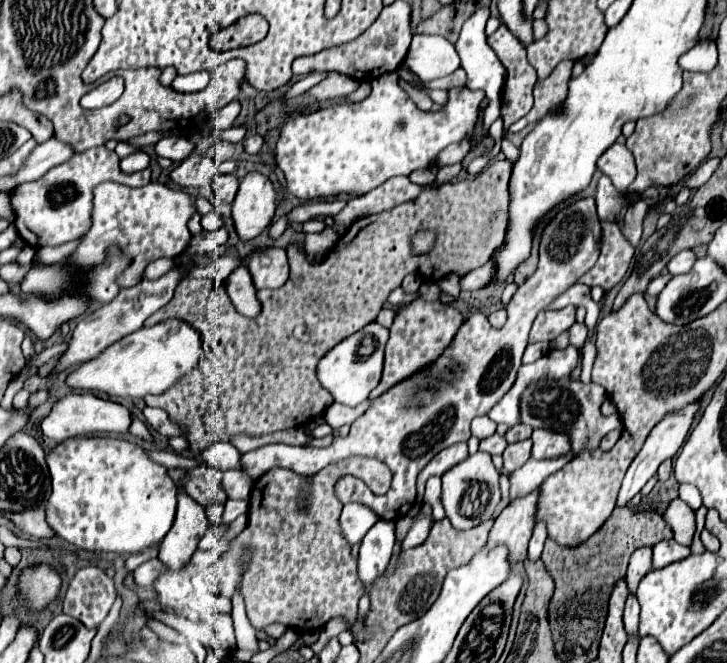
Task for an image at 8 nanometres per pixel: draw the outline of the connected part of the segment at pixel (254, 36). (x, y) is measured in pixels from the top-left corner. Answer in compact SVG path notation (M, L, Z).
M252 14L252 16L240 18L236 24L228 26L228 28L222 28L220 32L212 34L210 50L226 52L226 50L250 46L250 44L260 42L266 34L268 34L268 22L262 16Z

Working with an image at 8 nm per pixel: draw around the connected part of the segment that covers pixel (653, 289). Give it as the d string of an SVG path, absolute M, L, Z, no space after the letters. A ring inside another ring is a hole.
M664 272L664 274L660 274L660 276L656 276L650 284L648 284L648 290L646 290L646 294L650 294L650 296L658 296L660 292L662 292L662 288L668 284L668 280L672 278L672 274L668 274L668 272Z

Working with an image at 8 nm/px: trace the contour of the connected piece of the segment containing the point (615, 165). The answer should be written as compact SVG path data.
M612 144L600 158L598 168L612 180L618 192L628 190L636 178L636 164L632 152L624 144Z

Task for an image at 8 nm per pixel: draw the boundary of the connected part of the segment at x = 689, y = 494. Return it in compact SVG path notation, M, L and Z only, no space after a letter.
M690 484L680 486L680 500L684 500L692 510L698 510L702 506L702 496L700 496L698 488L690 486Z

